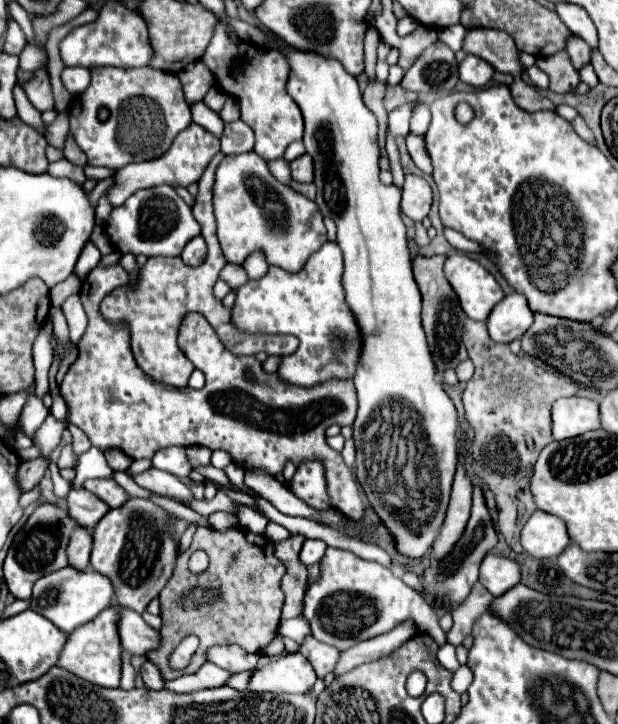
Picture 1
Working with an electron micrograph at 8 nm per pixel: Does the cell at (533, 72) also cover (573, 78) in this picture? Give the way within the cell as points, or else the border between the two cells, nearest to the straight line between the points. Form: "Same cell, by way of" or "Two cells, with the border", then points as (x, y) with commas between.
Two cells, with the border (536, 64), (540, 69), (542, 69), (542, 71), (546, 72), (549, 75), (549, 78), (551, 80), (549, 89)

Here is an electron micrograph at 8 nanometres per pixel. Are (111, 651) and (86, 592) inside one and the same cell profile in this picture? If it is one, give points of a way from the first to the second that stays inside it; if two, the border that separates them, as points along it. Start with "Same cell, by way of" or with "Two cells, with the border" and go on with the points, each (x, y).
Two cells, with the border (68, 635), (83, 626), (83, 624), (87, 624), (87, 622), (96, 618), (105, 608), (114, 604)

